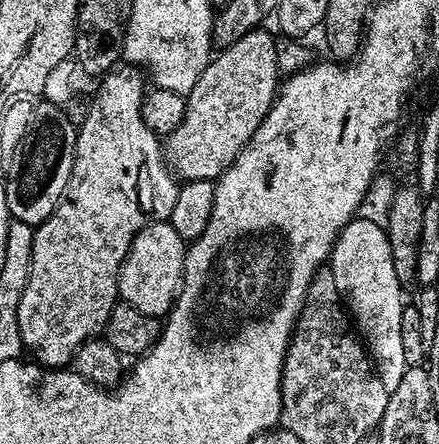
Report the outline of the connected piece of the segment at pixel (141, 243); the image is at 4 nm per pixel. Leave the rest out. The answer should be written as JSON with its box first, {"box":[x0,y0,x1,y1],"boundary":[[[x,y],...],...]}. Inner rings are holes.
{"box":[119,222,186,316],"boundary":[[[171,222],[150,223],[137,231],[120,266],[119,298],[146,315],[167,316],[184,280],[185,250],[186,240],[178,237]]]}

